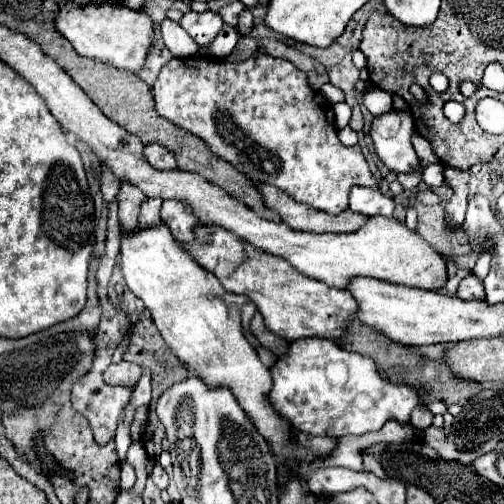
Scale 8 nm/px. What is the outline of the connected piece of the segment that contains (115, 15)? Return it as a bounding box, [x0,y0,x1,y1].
[56,4,154,76]

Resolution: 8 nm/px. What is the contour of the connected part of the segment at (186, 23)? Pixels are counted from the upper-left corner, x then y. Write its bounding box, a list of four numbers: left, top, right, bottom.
[180,12,224,44]

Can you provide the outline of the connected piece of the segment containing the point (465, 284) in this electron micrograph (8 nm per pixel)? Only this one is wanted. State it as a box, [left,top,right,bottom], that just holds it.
[458,274,484,300]

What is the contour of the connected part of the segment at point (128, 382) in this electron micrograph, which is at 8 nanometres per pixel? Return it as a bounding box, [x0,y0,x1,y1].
[108,364,142,388]

